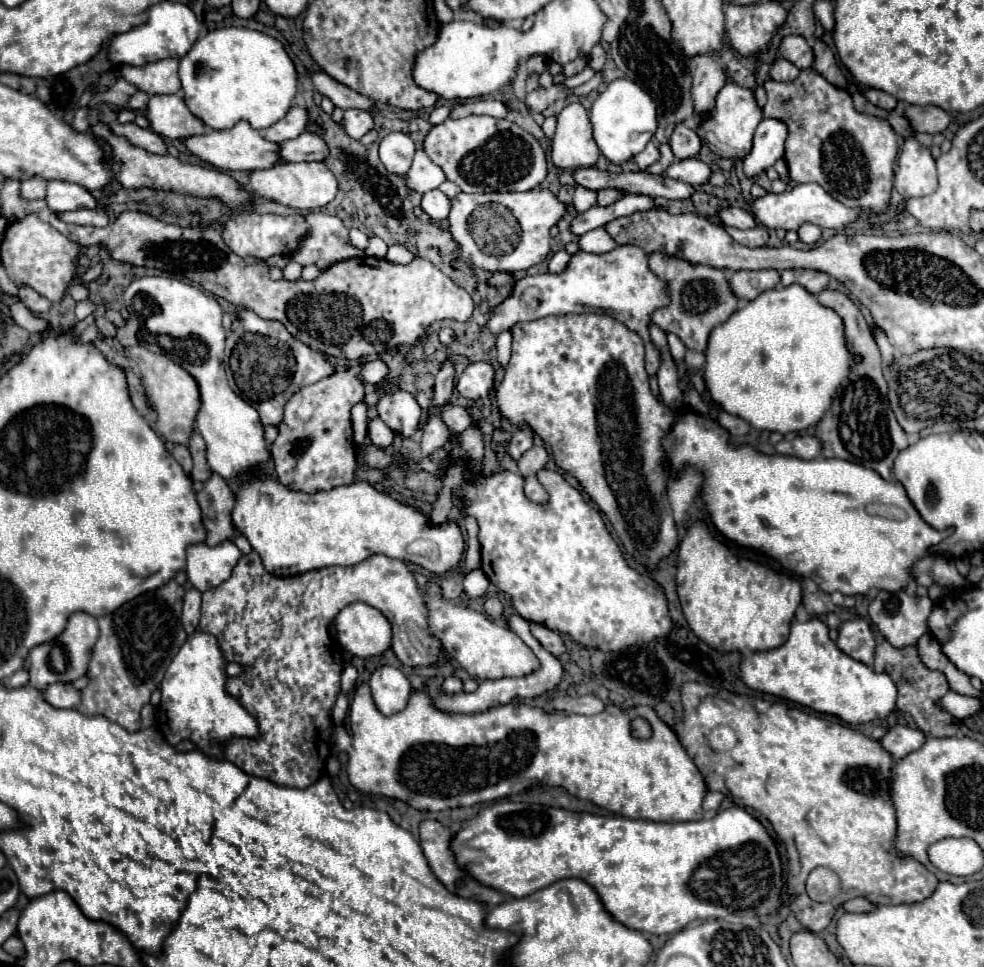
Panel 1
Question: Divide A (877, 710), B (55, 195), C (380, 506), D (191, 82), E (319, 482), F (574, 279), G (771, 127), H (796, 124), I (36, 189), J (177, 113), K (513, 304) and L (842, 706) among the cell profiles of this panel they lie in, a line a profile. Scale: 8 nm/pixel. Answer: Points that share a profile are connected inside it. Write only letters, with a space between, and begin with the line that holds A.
A L
B
C
D
E
F K
G
H
I
J

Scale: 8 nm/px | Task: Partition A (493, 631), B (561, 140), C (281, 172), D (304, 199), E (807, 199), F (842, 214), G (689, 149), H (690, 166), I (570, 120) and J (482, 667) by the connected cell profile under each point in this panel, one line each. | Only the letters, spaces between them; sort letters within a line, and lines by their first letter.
A J
B I
C D
E F
G
H

